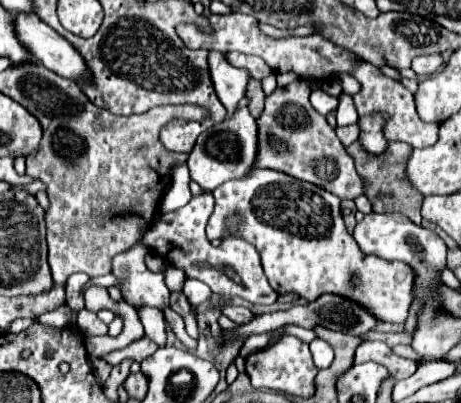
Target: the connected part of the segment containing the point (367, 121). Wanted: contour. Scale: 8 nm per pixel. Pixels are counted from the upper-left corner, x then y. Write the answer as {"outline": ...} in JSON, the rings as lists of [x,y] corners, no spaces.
{"outline":[[[369,116],[369,118],[359,118],[359,126],[361,126],[361,142],[365,146],[365,150],[373,152],[373,154],[381,154],[381,150],[385,150],[387,140],[381,132],[385,122],[385,116]]]}

